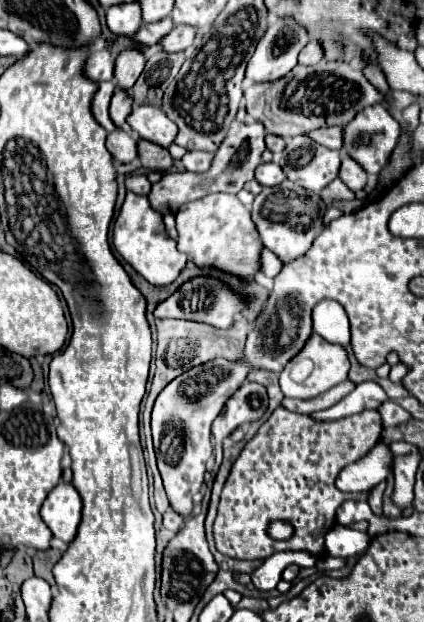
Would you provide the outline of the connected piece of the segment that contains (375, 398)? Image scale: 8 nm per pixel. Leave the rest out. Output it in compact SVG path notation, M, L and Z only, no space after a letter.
M361 382L359 386L355 386L355 390L345 396L341 402L337 402L335 406L315 412L311 416L315 416L315 420L337 420L343 416L351 416L351 414L359 414L363 410L379 410L383 402L387 402L387 394L383 392L383 388L375 382Z

